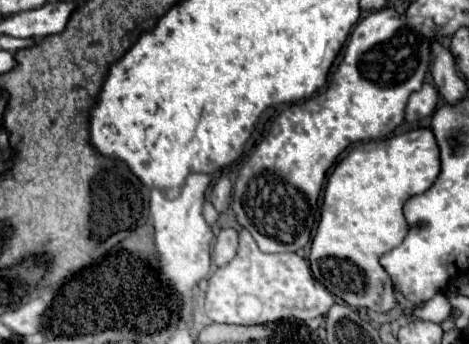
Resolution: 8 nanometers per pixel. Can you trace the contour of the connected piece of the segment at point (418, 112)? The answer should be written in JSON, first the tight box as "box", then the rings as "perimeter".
{"box":[406,83,438,123],"perimeter":[[[424,83],[420,91],[412,93],[406,105],[406,121],[414,123],[414,121],[422,121],[426,117],[430,117],[436,109],[438,103],[438,91],[434,89],[434,85]]]}

